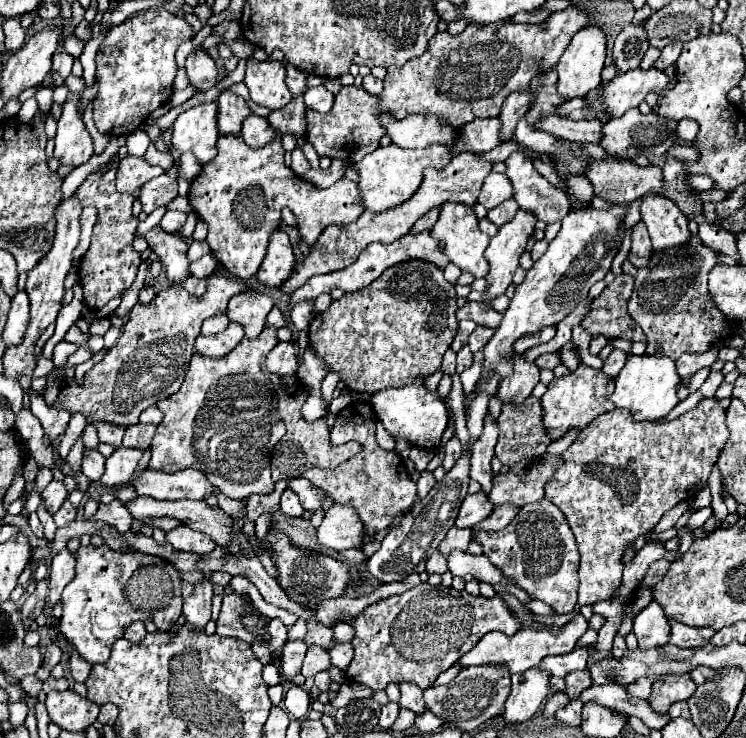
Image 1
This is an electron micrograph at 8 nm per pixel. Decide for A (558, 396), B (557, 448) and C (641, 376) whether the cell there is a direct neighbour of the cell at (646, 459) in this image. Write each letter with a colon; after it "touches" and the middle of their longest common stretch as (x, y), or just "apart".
A: touches (596, 416)
B: touches (572, 442)
C: touches (634, 418)

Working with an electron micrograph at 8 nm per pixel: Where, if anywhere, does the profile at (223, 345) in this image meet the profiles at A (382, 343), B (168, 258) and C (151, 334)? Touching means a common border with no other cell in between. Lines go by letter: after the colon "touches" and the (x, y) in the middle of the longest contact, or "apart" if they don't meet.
A: apart
B: apart
C: touches (194, 343)

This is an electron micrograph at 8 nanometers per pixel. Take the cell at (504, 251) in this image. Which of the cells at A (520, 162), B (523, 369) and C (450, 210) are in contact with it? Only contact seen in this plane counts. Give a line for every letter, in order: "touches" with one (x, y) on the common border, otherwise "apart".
A: touches (529, 211)
B: apart
C: touches (485, 257)

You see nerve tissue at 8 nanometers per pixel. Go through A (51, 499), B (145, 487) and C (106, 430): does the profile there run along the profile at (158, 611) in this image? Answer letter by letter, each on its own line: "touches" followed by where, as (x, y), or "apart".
A: apart
B: apart
C: apart

